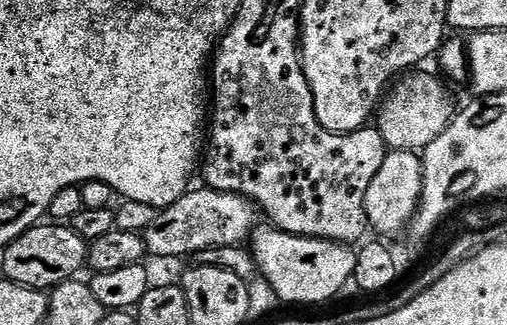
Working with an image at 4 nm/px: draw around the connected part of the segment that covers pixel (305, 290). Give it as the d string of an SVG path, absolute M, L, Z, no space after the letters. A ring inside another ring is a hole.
M265 223L260 227L253 230L251 234L251 252L253 255L253 261L257 264L257 269L265 277L266 283L269 284L272 296L277 297L281 301L286 301L289 305L317 305L313 307L321 307L324 301L329 301L341 288L346 284L347 286L352 282L353 272L355 271L355 263L357 262L356 252L348 245L342 245L339 241L328 241L327 239L315 239L314 237L300 237L299 235L291 235L290 233L284 233L282 229L274 227L272 224Z

